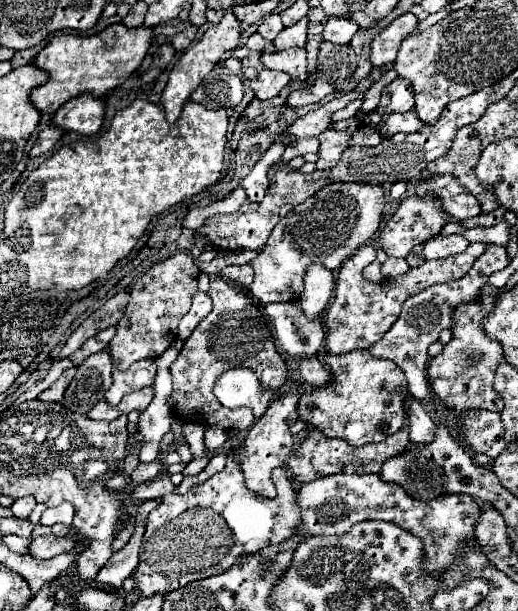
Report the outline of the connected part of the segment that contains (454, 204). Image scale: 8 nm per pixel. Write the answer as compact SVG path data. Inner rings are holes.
M433 175L431 179L421 181L415 189L415 195L425 197L427 193L435 193L437 199L441 199L441 209L457 221L481 213L477 197L471 195L453 175Z

